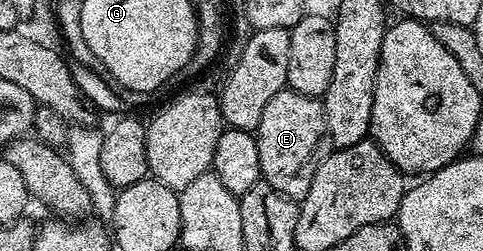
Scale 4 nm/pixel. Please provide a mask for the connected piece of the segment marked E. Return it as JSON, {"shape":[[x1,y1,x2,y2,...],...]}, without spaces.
{"shape":[[288,88,275,92,263,111,263,120,259,120,255,137,263,181,283,196,294,200,305,198,319,164,331,153,333,146,327,132,324,101]]}

